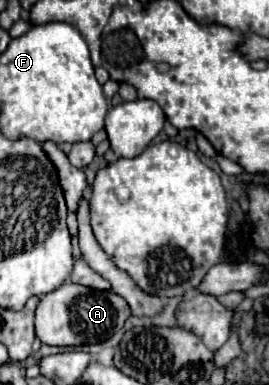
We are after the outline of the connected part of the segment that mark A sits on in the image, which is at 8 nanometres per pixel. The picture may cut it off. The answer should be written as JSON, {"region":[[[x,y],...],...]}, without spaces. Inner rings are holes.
{"region":[[[66,282],[54,292],[40,296],[40,304],[36,308],[36,336],[42,344],[50,346],[80,346],[108,340],[114,332],[118,332],[124,322],[132,316],[130,306],[124,298],[114,292],[96,292],[92,288]],[[70,306],[72,306],[72,322],[70,322]]]}

